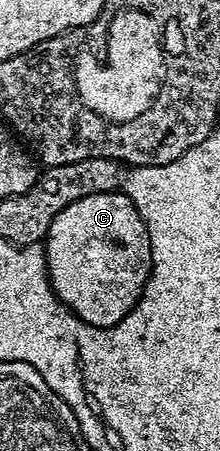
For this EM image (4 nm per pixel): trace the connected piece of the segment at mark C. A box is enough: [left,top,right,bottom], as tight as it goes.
[48,192,148,318]

